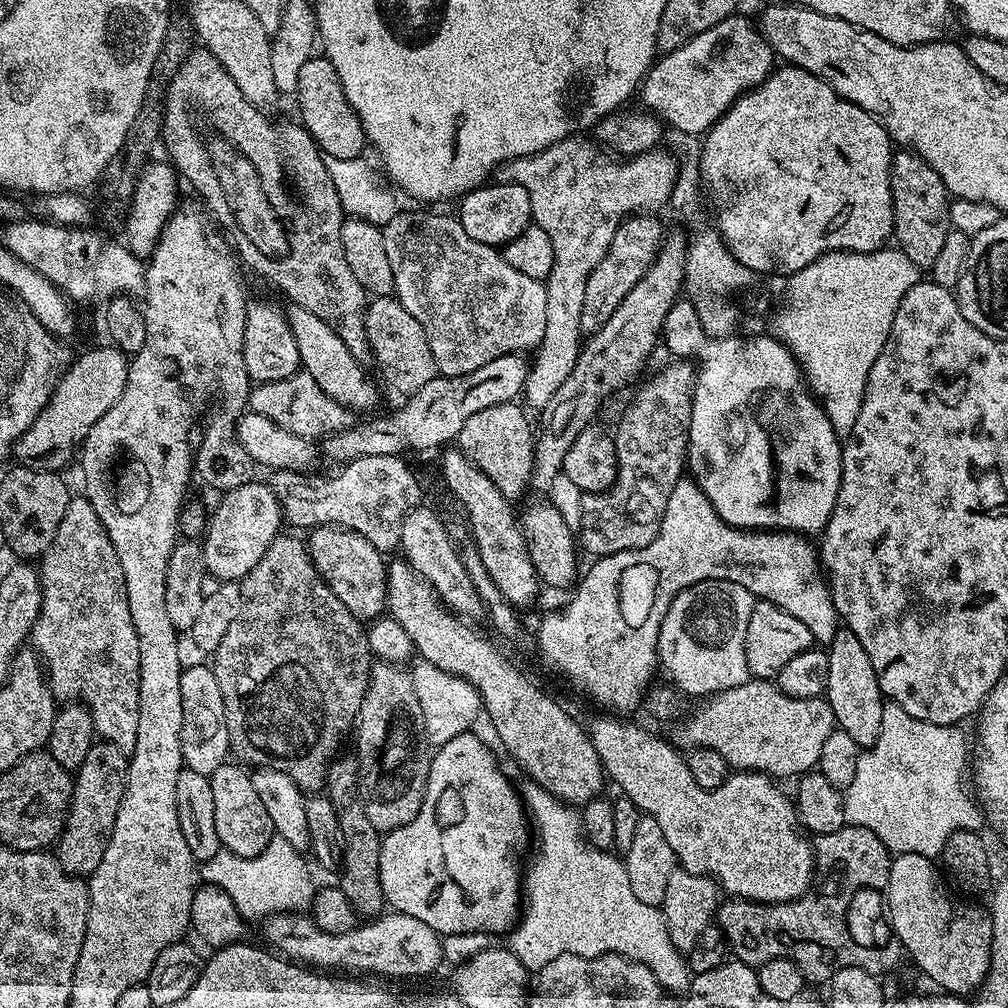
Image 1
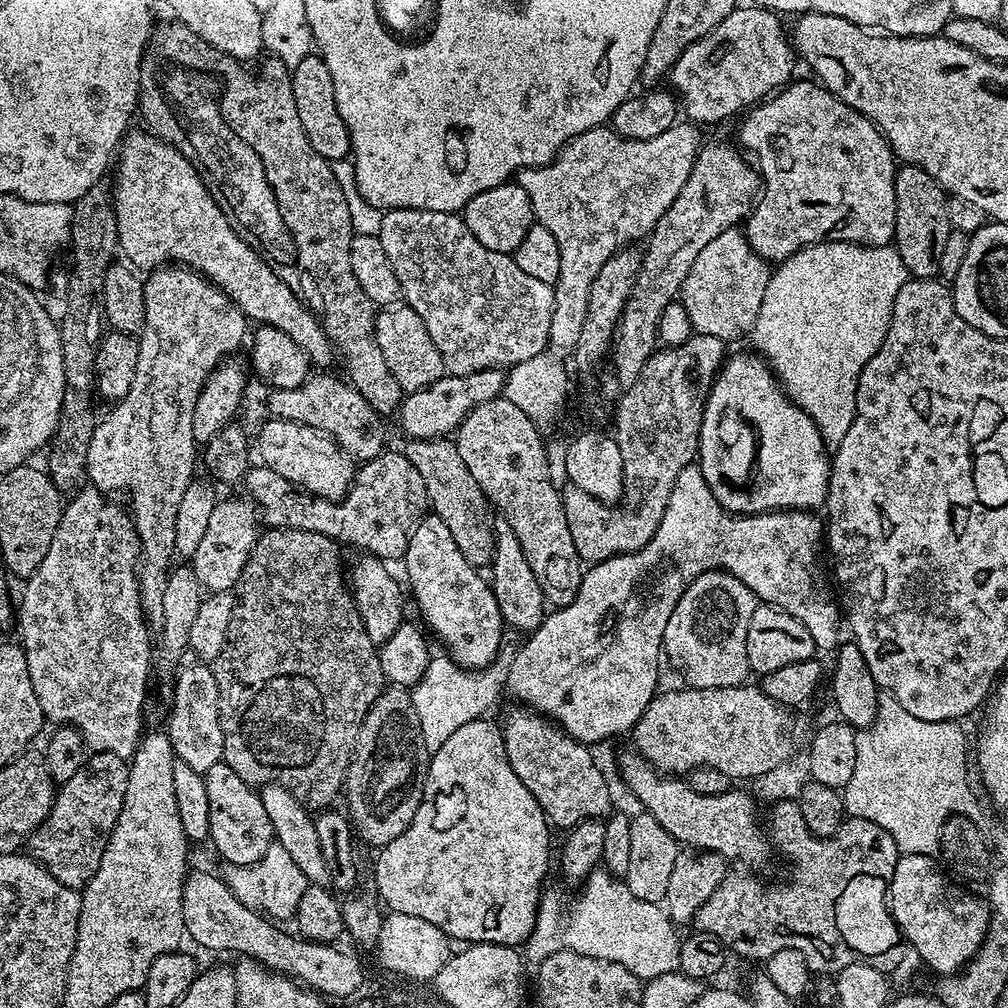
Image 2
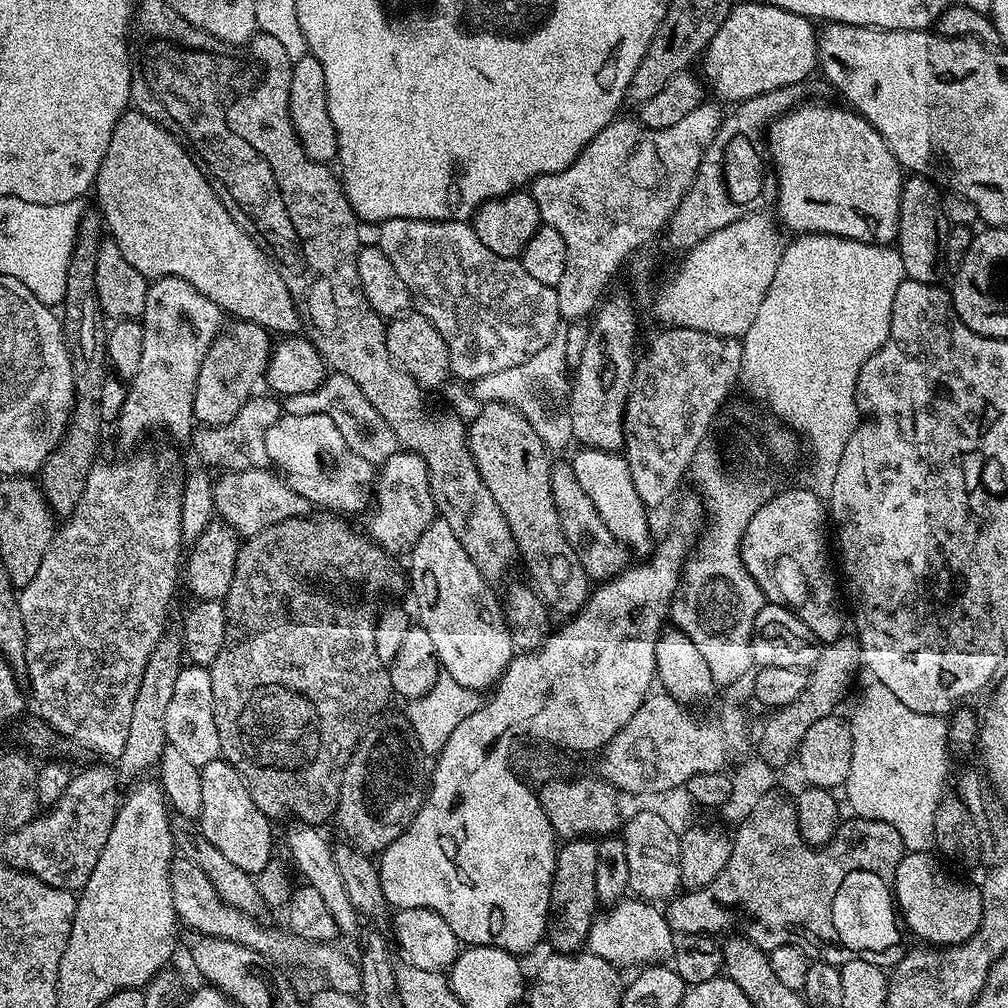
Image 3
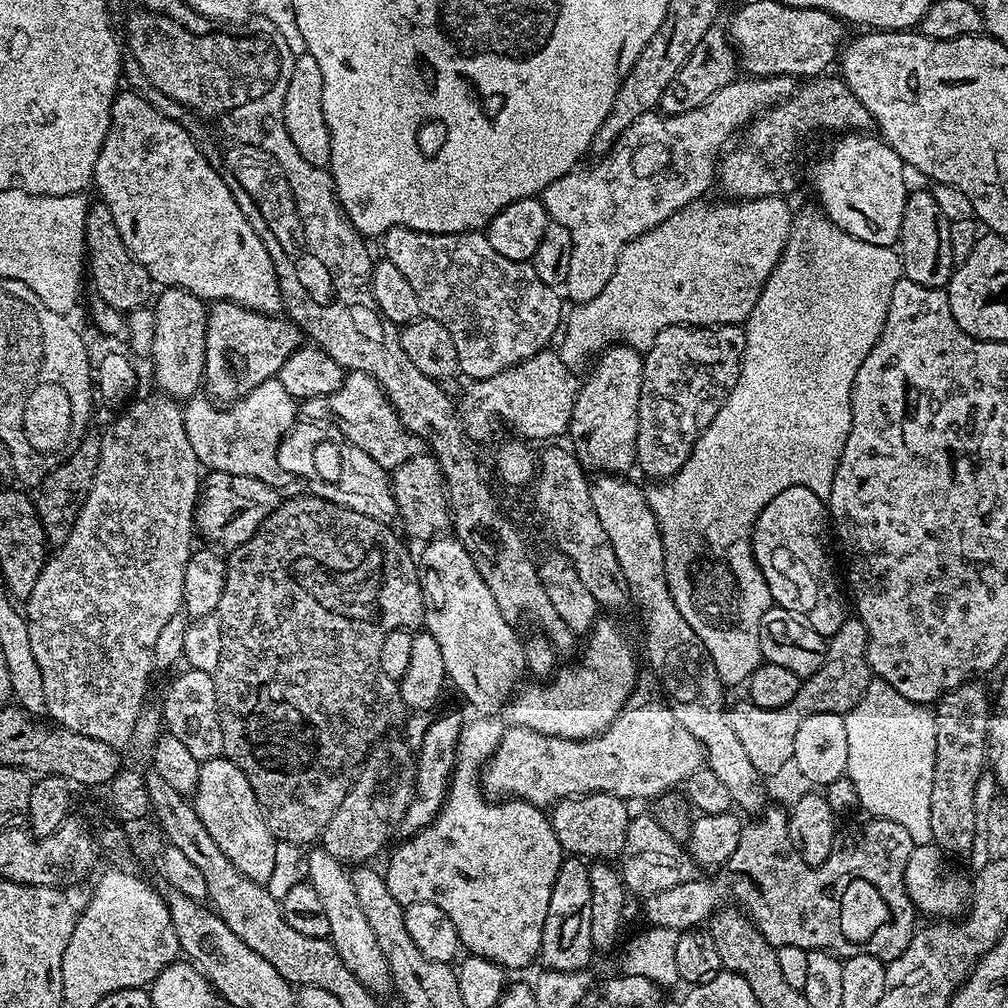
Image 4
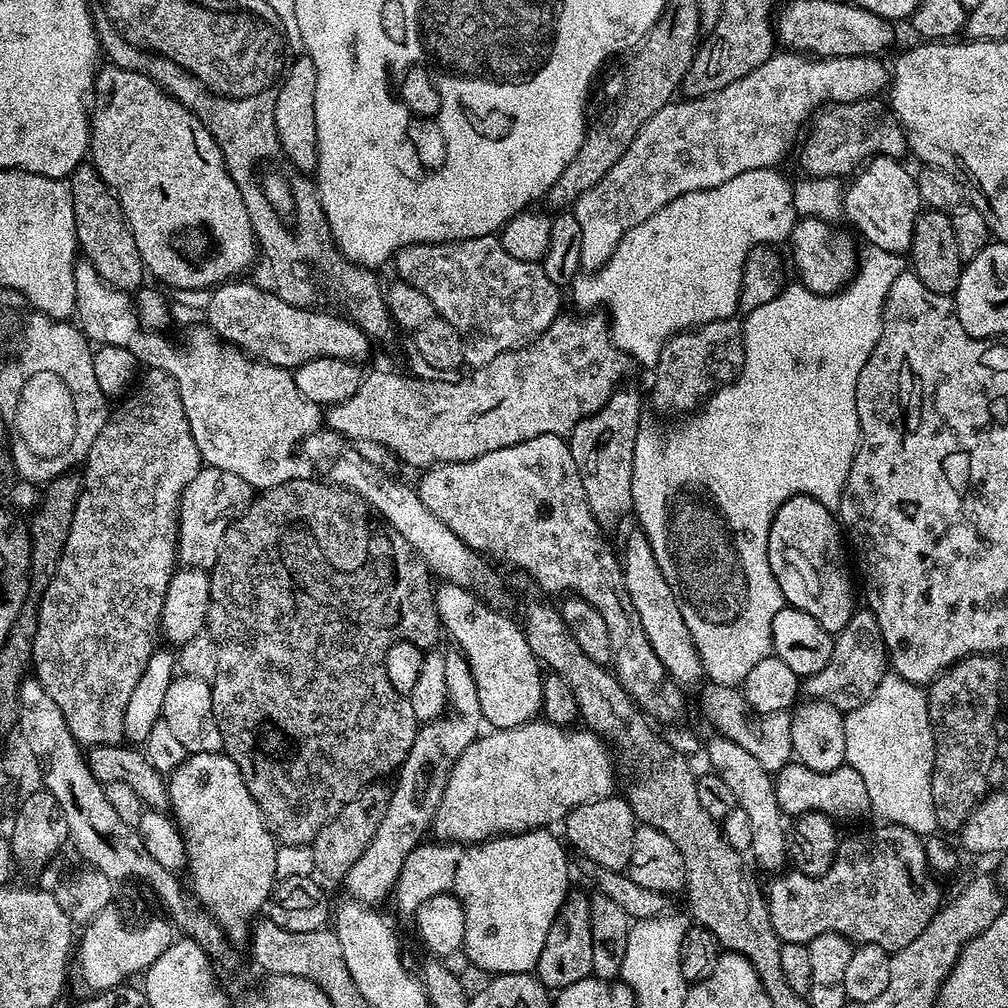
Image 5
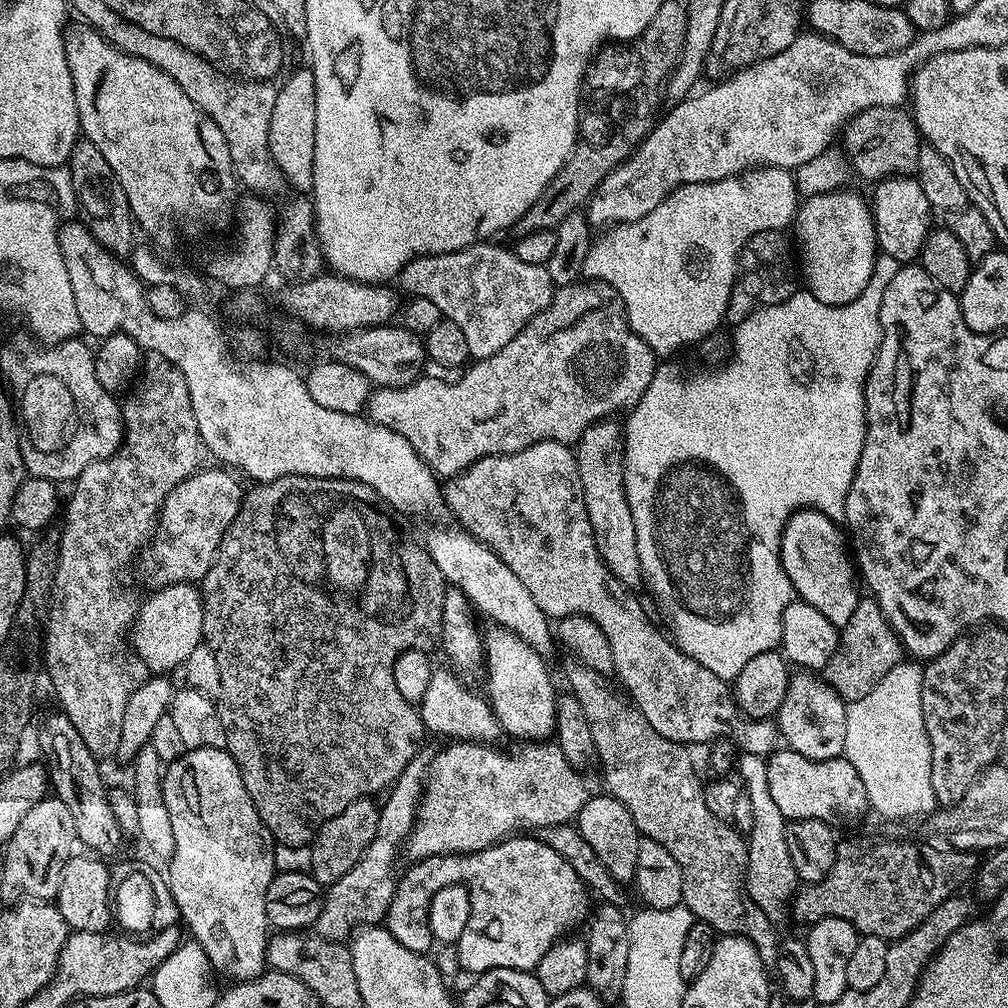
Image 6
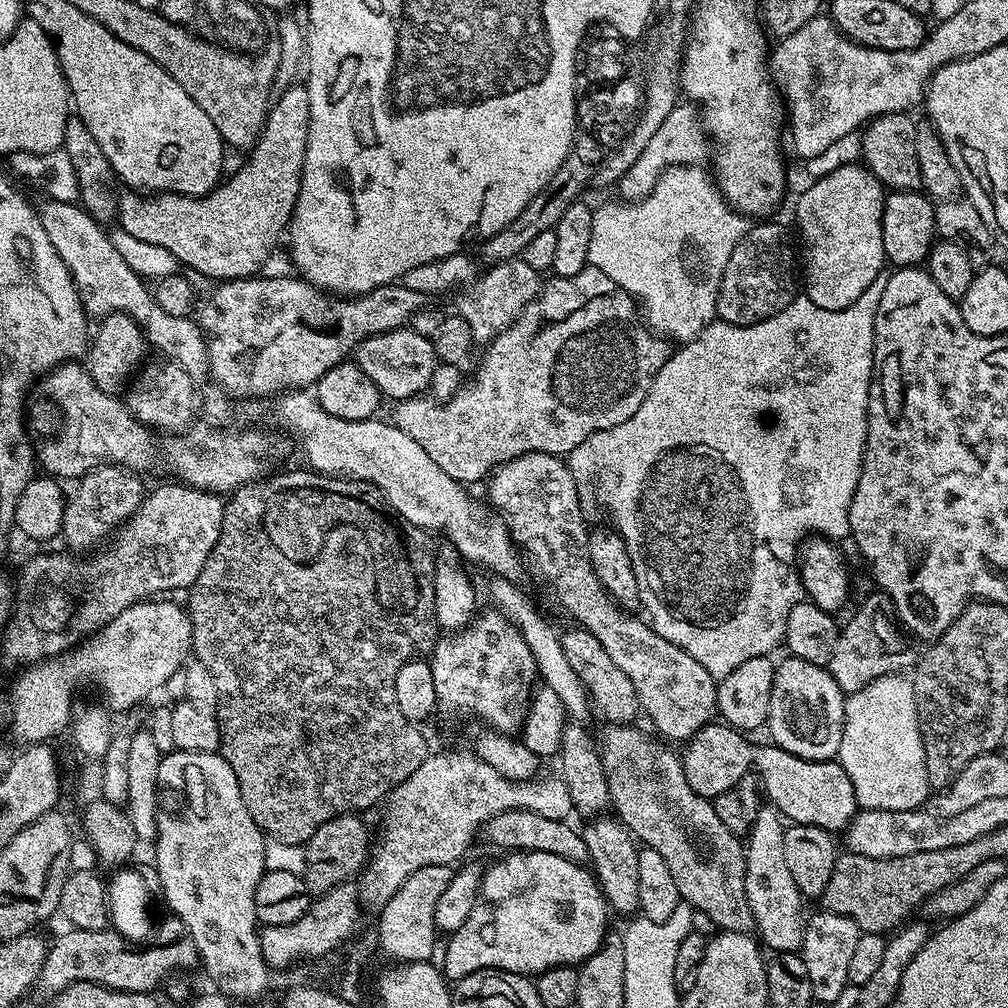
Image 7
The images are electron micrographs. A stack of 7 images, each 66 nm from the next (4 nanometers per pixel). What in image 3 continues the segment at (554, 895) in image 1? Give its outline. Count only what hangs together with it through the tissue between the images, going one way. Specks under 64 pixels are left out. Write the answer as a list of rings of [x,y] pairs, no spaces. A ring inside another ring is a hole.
[[[625,898],[618,904],[611,905],[607,909],[608,912],[599,917],[593,923],[592,929],[588,932],[586,941],[587,951],[592,952],[598,958],[609,960],[611,964],[623,966],[623,964],[640,964],[636,966],[646,966],[651,962],[660,962],[663,958],[671,957],[674,947],[674,933],[672,927],[668,925],[668,917],[663,911],[660,912],[655,903],[639,898]]]

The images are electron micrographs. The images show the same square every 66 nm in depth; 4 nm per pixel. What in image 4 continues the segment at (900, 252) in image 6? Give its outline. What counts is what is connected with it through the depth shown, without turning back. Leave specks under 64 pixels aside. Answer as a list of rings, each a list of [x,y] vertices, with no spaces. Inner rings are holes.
[[[844,134],[833,140],[836,141],[832,144],[832,153],[816,168],[816,192],[824,203],[824,215],[834,226],[842,228],[846,234],[858,236],[862,242],[895,245],[900,239],[900,213],[906,210],[910,191],[904,177],[904,160],[876,134]]]

